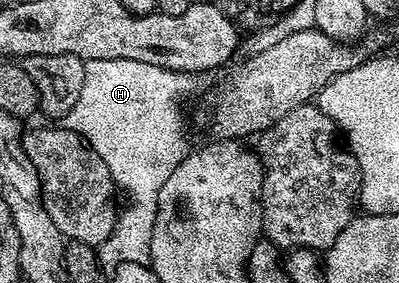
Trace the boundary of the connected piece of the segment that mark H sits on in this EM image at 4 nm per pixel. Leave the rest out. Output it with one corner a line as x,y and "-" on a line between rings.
126,58
89,60
85,63
84,69
86,70
86,82
82,82
82,94
78,94
78,102
74,102
74,110
70,110
70,114
66,114
62,118
63,127
74,130
79,136
84,137
86,143
96,151
98,158
102,158
102,162
106,162
106,170
110,170
112,181
116,183
117,189
119,189
123,195
124,192
128,195
128,208
121,207
119,209
116,225
110,234
110,238
106,238
106,242
99,245
98,255
100,263
104,266
115,266
122,262
144,262
148,260
150,238
154,230
158,190
162,190
162,182
166,182
166,178
170,178
170,174
174,174
176,167
188,156
190,151
190,145
188,145
188,128
184,125
184,112
180,109
180,103
187,98
188,92
195,90
196,84
192,81
195,79
187,72
175,72
174,70
166,70
162,66
150,66
150,62
130,62

